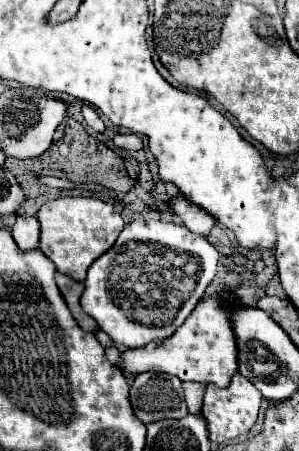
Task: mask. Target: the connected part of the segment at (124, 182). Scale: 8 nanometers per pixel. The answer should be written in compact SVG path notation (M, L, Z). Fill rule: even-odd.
M67 120L65 136L59 142L53 142L49 152L43 152L39 158L29 160L29 170L37 176L57 176L73 182L99 182L115 192L129 192L133 188L133 180L125 170L125 162L119 154L115 154L105 144L97 142L79 122Z

